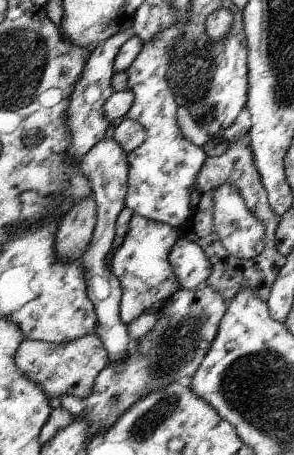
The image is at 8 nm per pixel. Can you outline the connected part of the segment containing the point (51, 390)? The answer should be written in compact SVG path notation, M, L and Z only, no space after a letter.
M95 333L81 340L57 345L54 342L24 340L17 352L17 364L21 370L38 383L48 398L61 396L88 397L96 386L96 378L109 366L109 350L103 339Z

